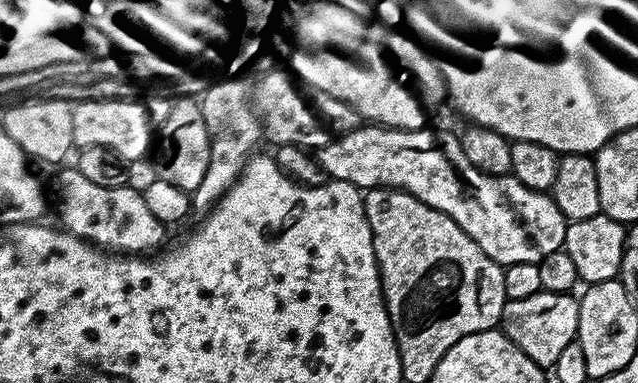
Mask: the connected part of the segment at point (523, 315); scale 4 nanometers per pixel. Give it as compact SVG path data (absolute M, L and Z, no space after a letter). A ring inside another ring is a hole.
M573 292L528 295L528 299L507 301L502 311L501 332L528 359L543 367L552 367L560 359L564 347L575 341L578 335L578 297Z

